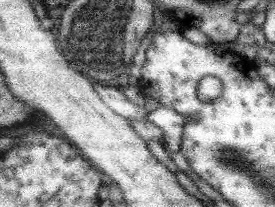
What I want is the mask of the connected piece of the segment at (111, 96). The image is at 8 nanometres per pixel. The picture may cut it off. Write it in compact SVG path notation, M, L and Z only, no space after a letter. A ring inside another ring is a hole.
M92 82L92 90L98 94L98 98L100 98L114 114L126 120L128 120L128 118L133 120L148 120L148 112L144 110L143 106L134 106L132 102L128 102L128 99L123 95L122 89L110 86L109 83L102 84Z

